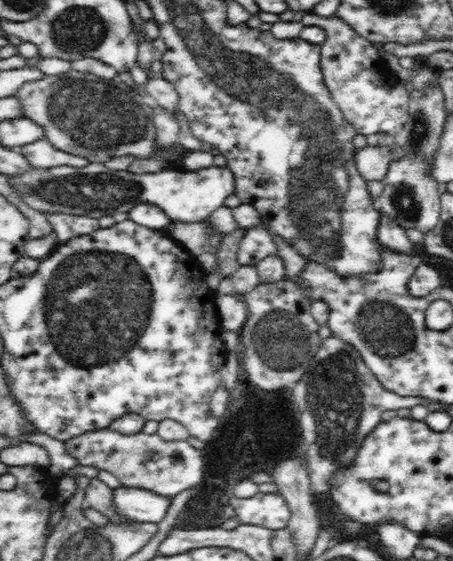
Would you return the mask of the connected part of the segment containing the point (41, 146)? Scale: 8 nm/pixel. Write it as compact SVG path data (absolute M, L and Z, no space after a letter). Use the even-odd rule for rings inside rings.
M47 139L19 147L17 148L17 152L30 162L31 167L54 167L63 165L84 167L89 162L86 158L58 150Z

